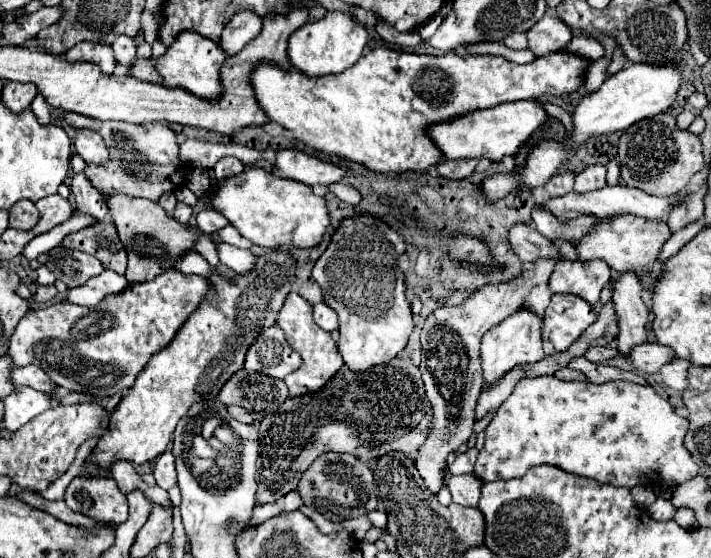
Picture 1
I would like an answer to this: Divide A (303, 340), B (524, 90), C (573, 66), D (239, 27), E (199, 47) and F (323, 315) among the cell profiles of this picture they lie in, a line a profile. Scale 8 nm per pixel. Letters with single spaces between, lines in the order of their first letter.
A
B C
D
E
F

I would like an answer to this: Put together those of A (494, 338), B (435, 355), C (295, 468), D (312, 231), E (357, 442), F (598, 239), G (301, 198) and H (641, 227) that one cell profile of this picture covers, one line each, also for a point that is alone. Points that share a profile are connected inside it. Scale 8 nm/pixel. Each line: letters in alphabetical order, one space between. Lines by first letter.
A
B
C E
D G
F H

